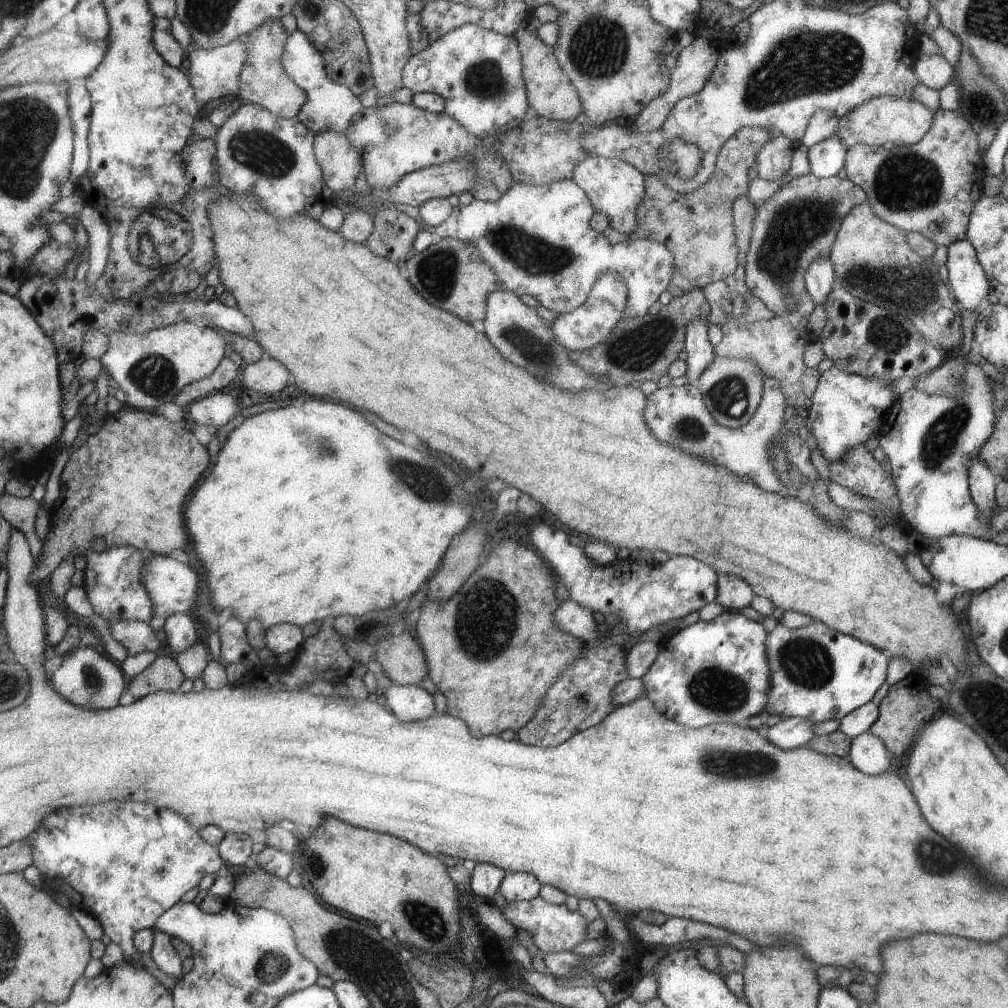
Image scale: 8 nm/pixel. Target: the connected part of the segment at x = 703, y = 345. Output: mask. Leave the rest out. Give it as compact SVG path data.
M695 319L691 324L687 324L684 375L690 385L697 384L699 375L703 374L714 360L714 347L707 341L707 325L703 319Z

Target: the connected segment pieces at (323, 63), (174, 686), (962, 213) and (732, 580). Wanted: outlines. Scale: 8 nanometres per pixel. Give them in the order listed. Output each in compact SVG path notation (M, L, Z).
M295 30L286 44L283 64L287 74L308 94L308 101L298 114L299 120L316 136L323 131L337 131L347 135L354 116L364 109L364 104L351 88L336 83L327 72L327 61L323 53L302 30Z
M163 654L131 679L127 688L135 700L139 700L157 691L177 691L185 679L185 673L178 666L178 660L171 658L169 654Z
M939 108L934 112L932 126L916 143L901 146L872 147L855 143L846 150L843 166L846 178L866 192L866 202L887 224L895 225L907 233L919 233L936 245L948 247L956 240L967 240L973 206L983 194L983 154L978 135L971 122L960 112Z
M718 575L717 587L714 600L727 611L741 611L755 595L747 581L737 576Z

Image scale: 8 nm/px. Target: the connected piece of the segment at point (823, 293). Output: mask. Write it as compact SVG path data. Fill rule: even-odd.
M818 257L807 268L805 287L811 300L814 300L816 305L822 304L831 292L833 278L835 278L834 268L827 257Z

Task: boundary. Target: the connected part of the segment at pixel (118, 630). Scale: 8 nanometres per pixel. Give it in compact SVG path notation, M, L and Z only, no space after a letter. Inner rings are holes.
M117 621L111 623L111 635L126 650L128 655L138 655L147 651L159 650L161 642L147 621Z

